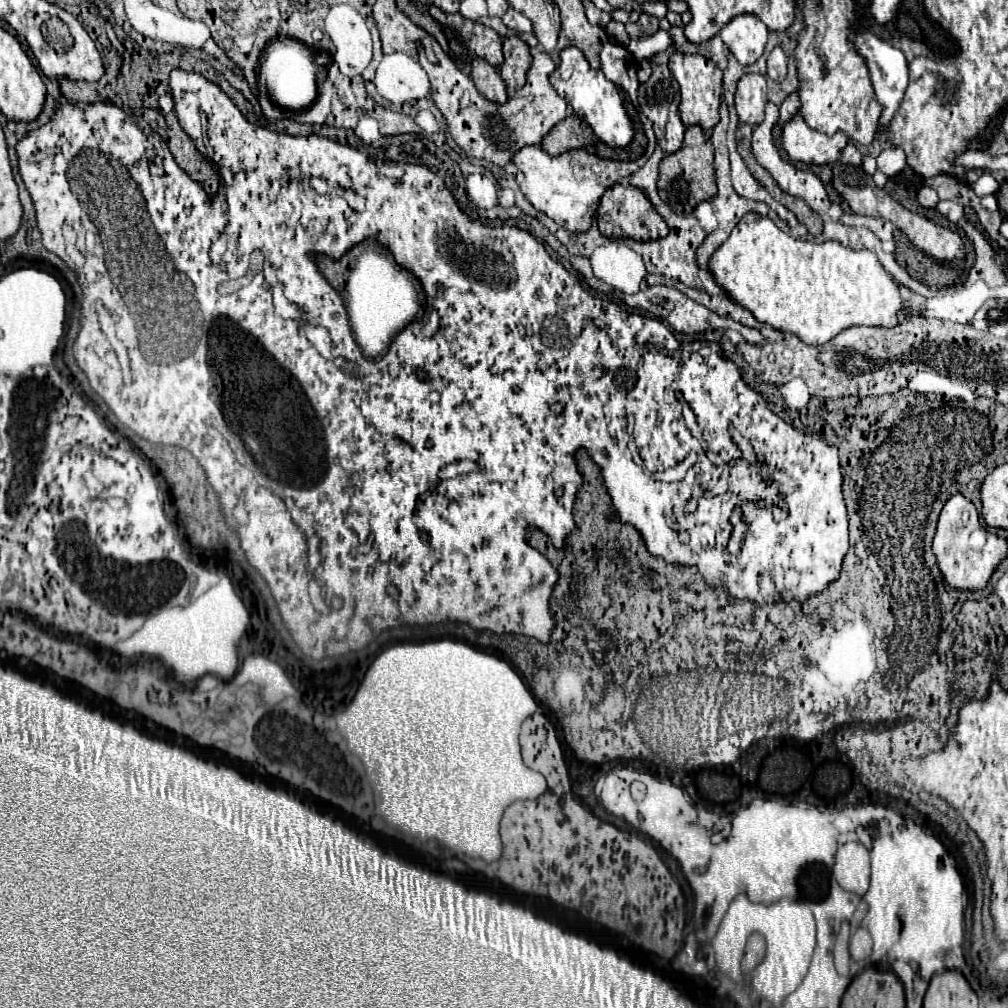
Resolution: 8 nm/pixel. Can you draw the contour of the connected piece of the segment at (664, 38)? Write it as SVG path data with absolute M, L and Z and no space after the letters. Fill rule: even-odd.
M659 29L659 31L657 31L655 35L651 35L651 37L645 37L645 39L639 39L639 41L631 39L631 43L629 43L627 49L629 49L629 53L631 53L637 61L643 61L643 59L649 59L649 57L665 51L671 43L673 43L671 35L669 35L667 31L663 31L663 29Z

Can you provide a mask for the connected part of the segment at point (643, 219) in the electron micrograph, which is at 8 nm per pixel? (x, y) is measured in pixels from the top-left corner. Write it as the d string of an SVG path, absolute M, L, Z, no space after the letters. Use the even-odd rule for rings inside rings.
M621 183L609 187L603 193L599 209L597 209L597 223L599 223L599 231L611 239L629 237L635 241L651 241L651 239L661 239L669 233L665 221L653 209L651 201L647 201L645 193L641 189L635 189L631 185L621 185Z

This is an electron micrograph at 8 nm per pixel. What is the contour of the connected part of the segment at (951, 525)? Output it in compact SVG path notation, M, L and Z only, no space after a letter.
M953 495L941 509L935 539L933 539L933 553L939 561L945 581L953 589L979 591L987 585L997 563L1005 559L1007 543L1005 543L1005 539L985 531L985 527L979 523L977 509L969 499L965 499L961 495Z

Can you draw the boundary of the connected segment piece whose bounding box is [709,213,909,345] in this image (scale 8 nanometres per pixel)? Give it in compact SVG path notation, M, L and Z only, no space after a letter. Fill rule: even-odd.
M747 213L735 225L729 239L711 255L709 271L713 273L717 285L725 289L729 299L751 311L759 323L783 333L795 333L809 345L823 345L839 331L853 325L891 327L897 325L899 319L909 315L909 311L903 307L899 285L885 273L871 251L855 251L837 241L813 243L793 239L791 235L781 231L769 217L761 217L757 213Z

